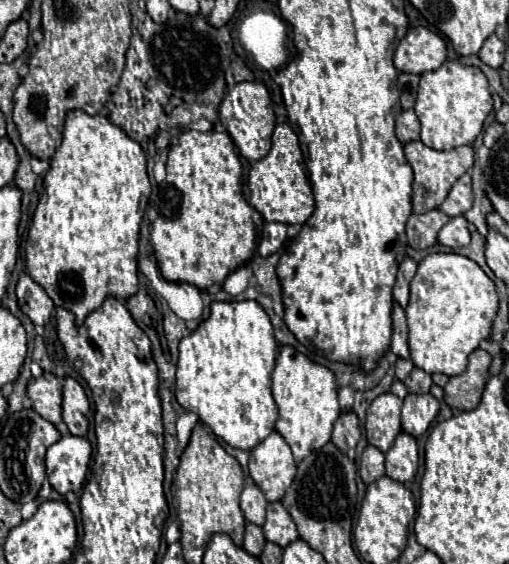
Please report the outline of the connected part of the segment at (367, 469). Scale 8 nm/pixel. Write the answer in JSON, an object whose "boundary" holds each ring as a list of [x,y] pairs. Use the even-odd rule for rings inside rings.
{"boundary":[[[367,446],[359,462],[360,477],[365,484],[371,484],[373,480],[377,480],[377,476],[383,474],[385,474],[385,454],[375,446]]]}

